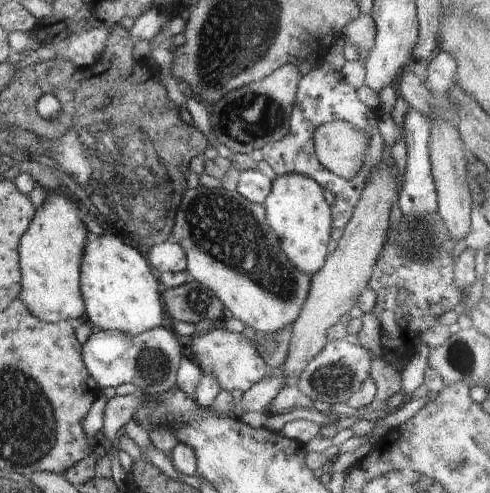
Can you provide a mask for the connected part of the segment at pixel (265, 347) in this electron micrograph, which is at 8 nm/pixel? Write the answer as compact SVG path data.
M288 324L276 334L266 334L266 332L256 331L250 327L243 330L244 336L251 340L254 348L258 350L264 362L271 368L279 368L288 356L290 337L292 336L293 324Z

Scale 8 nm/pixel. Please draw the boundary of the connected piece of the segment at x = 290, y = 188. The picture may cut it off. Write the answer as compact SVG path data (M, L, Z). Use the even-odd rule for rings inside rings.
M299 174L277 176L272 181L272 190L263 205L268 226L280 240L284 256L298 272L303 272L306 276L315 275L326 262L332 228L330 205L324 199L322 187L311 178Z

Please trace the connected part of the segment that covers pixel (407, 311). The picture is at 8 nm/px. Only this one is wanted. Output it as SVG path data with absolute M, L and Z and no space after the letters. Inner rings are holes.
M434 212L432 216L416 218L402 216L396 228L388 230L384 248L376 260L367 288L374 290L377 295L377 302L371 313L380 322L381 350L379 351L382 351L382 359L398 372L403 369L404 364L420 346L419 333L438 324L438 318L446 310L461 310L463 291L454 284L454 265L457 260L454 260L452 252L456 244L458 241L452 240L452 236L448 234L437 212Z

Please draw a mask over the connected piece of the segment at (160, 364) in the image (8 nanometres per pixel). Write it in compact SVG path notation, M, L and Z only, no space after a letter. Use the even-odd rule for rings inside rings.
M161 325L138 336L96 329L82 345L84 364L100 390L128 383L144 394L162 394L174 388L182 354L176 334Z

